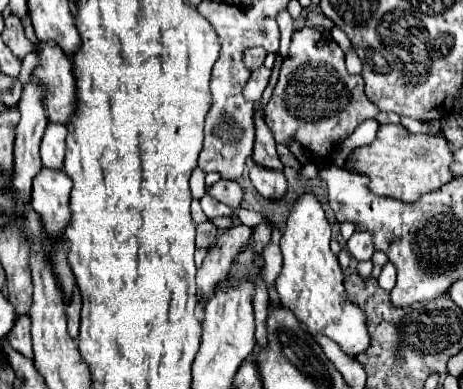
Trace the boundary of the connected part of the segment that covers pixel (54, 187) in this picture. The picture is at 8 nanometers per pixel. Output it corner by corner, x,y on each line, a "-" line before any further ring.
39,170
31,190
31,206
41,216
45,230
51,236
63,236
69,224
69,192
71,178
63,170

